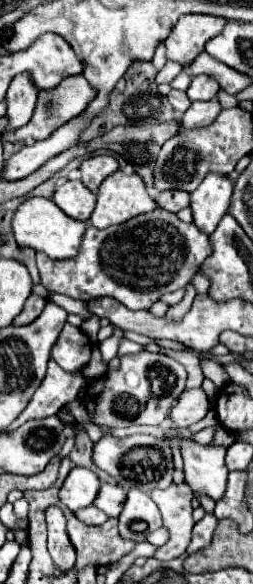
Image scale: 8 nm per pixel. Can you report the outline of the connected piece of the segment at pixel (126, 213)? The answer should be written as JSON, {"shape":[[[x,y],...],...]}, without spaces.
{"shape":[[[117,170],[107,176],[97,190],[97,206],[91,214],[91,224],[103,230],[155,208],[157,204],[149,198],[141,176]]]}

